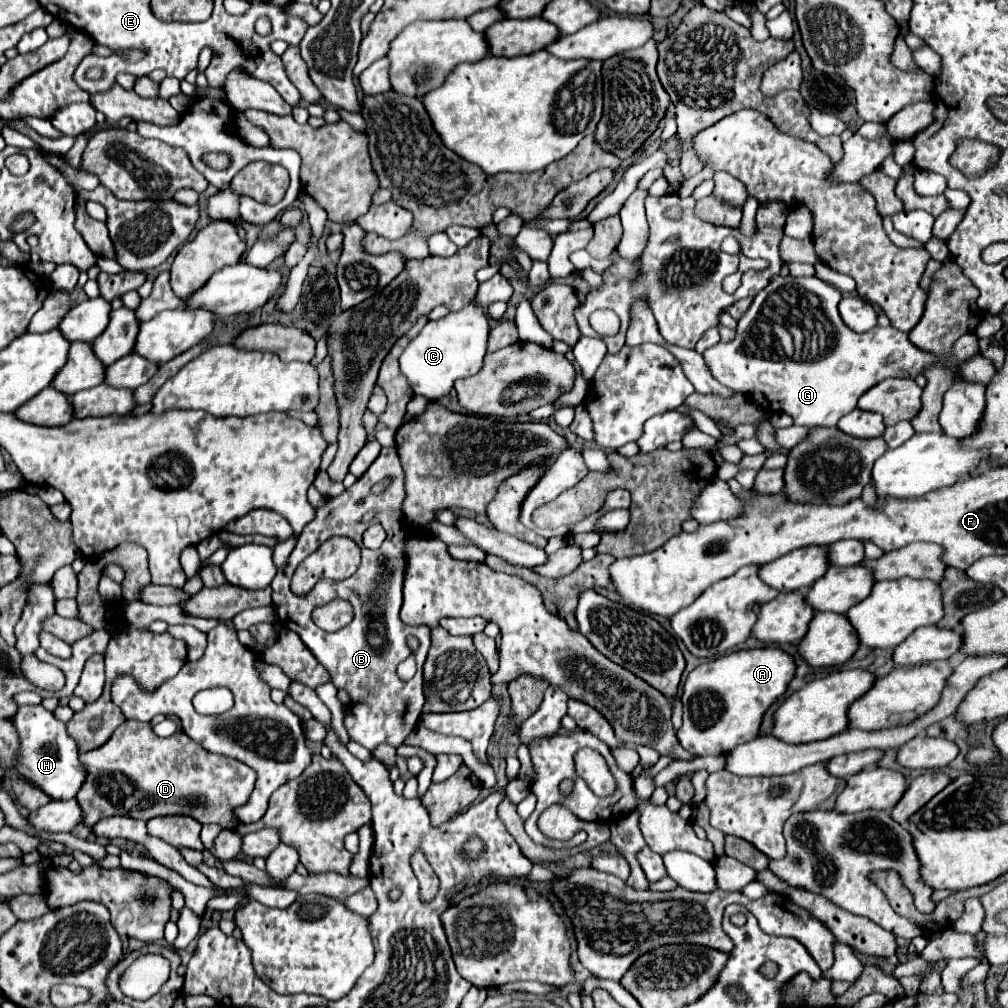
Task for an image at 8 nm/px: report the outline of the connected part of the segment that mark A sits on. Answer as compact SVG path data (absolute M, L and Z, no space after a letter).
M777 647L735 651L697 665L689 673L681 695L683 727L677 731L679 743L691 755L721 755L755 739L763 713L785 693L793 673L793 659Z

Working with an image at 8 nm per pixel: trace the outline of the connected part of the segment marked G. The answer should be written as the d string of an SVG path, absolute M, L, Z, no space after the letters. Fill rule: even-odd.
M777 275L757 293L745 317L739 319L737 337L731 343L717 343L703 353L711 375L745 395L767 411L783 411L793 417L795 425L833 427L837 421L857 407L857 399L865 389L887 377L915 377L925 367L937 363L937 357L917 349L905 333L893 327L873 327L867 333L853 333L839 317L837 303L841 291L817 277ZM779 319L779 321L777 321ZM787 321L799 325L805 335L805 361L767 359L757 347L761 325ZM757 325L757 327L755 327Z

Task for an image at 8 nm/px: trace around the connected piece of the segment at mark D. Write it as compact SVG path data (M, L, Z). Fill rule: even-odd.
M125 721L123 725L117 727L113 737L105 745L89 753L81 753L79 761L87 777L75 799L83 813L83 825L87 827L93 827L97 821L111 815L137 817L143 821L161 815L189 815L199 823L217 823L223 829L225 827L229 829L237 825L237 819L233 817L233 809L249 799L249 793L253 791L255 785L253 769L243 765L241 761L205 751L185 733L175 733L171 737L157 737L151 733L149 723L139 723L139 721Z

